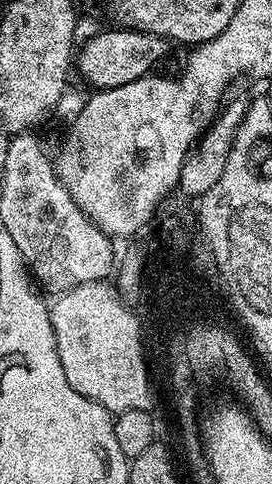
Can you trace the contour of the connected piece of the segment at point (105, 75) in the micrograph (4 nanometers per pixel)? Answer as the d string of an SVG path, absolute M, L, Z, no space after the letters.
M121 28L103 29L88 41L81 43L76 54L76 70L95 91L108 88L120 88L120 84L132 84L132 80L140 80L151 73L150 70L166 54L168 43L165 38Z

